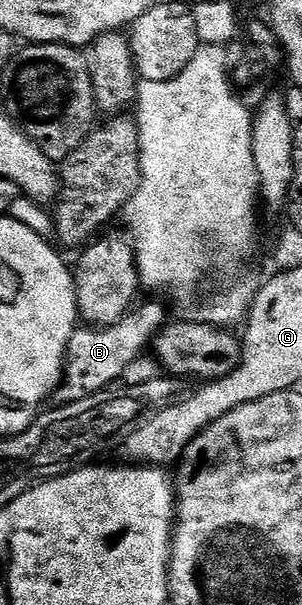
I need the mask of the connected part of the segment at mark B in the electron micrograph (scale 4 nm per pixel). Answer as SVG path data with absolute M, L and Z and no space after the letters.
M146 303L135 306L130 314L110 327L82 325L68 341L66 361L62 382L58 384L56 399L59 404L84 401L96 393L113 388L114 382L122 379L124 369L132 365L132 361L143 358L142 351L151 344L154 336L166 326L168 316L158 303Z

